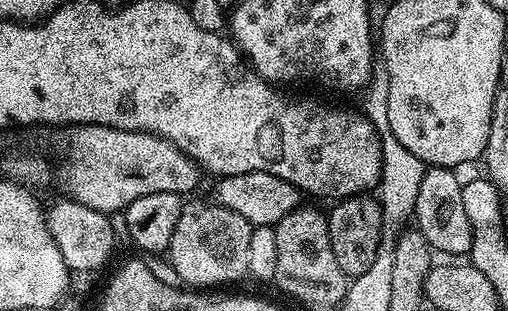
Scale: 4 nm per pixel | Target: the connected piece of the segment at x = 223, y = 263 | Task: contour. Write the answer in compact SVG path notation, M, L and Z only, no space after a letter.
M215 200L191 201L185 204L182 215L178 215L178 227L174 227L174 239L170 239L166 254L183 284L197 287L245 280L250 263L250 235L254 227L242 219L242 215L216 204Z

